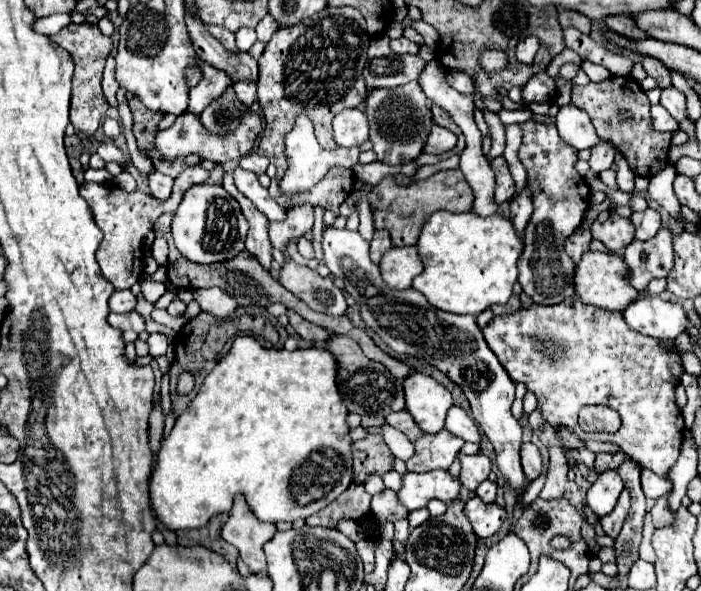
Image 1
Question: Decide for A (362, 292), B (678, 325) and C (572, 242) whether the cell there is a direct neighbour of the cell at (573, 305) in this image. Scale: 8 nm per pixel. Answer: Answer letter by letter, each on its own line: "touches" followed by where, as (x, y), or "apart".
A: touches (496, 356)
B: touches (637, 331)
C: apart

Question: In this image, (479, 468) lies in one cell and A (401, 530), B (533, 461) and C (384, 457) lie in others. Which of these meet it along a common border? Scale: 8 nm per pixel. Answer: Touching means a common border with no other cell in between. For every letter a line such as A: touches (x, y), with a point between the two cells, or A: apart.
A: apart
B: apart
C: apart

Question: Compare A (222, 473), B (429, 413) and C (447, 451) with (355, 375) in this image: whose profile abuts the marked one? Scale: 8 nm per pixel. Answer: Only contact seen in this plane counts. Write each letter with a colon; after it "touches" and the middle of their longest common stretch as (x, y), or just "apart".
A: touches (335, 378)
B: touches (402, 394)
C: touches (393, 411)

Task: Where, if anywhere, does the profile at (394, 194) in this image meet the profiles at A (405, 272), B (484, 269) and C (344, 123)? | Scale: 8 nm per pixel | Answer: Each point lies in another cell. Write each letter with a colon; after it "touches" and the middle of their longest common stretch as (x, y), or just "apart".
A: touches (404, 245)
B: touches (438, 211)
C: apart

